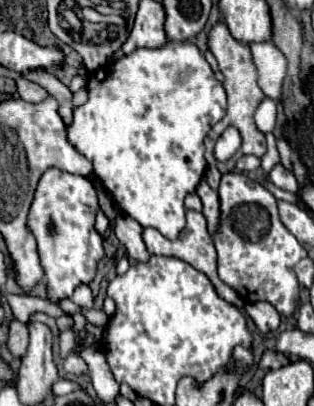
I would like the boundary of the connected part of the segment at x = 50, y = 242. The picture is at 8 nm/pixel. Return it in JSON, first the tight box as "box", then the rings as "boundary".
{"box":[29,169,103,303],"boundary":[[[47,169],[37,185],[35,191],[35,199],[31,203],[31,213],[29,213],[29,229],[33,231],[35,239],[37,239],[37,249],[39,249],[39,257],[41,257],[41,265],[45,269],[45,277],[47,277],[47,289],[49,289],[49,299],[53,303],[57,303],[59,299],[71,297],[73,289],[79,283],[91,283],[97,271],[97,263],[103,257],[103,239],[101,235],[95,231],[95,215],[99,211],[97,205],[97,191],[93,187],[93,183],[85,177],[79,175],[71,175],[59,169]]]}

